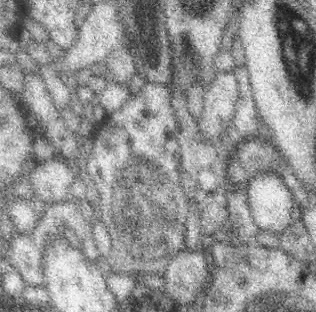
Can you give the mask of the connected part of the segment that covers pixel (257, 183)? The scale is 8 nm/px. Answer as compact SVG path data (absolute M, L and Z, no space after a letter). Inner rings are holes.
M258 171L246 187L251 215L262 234L283 233L292 220L297 194L286 187L280 171Z

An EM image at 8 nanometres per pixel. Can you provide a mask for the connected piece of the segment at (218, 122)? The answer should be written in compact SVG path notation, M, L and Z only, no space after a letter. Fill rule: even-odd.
M235 71L222 72L204 85L203 110L198 117L202 135L215 143L216 134L230 127L237 93Z

